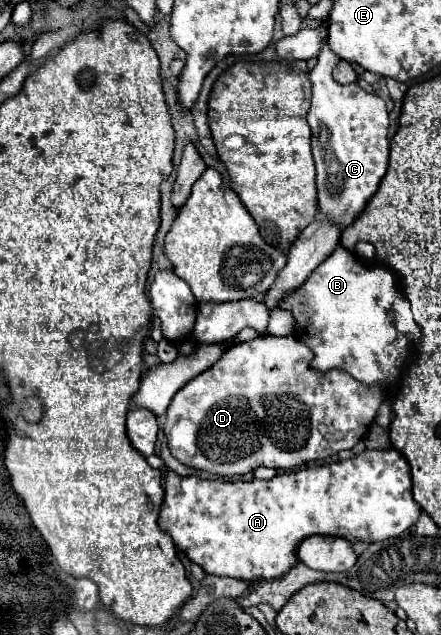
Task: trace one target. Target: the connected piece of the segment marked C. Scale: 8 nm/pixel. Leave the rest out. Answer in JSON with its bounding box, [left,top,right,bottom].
[308,39,388,225]

